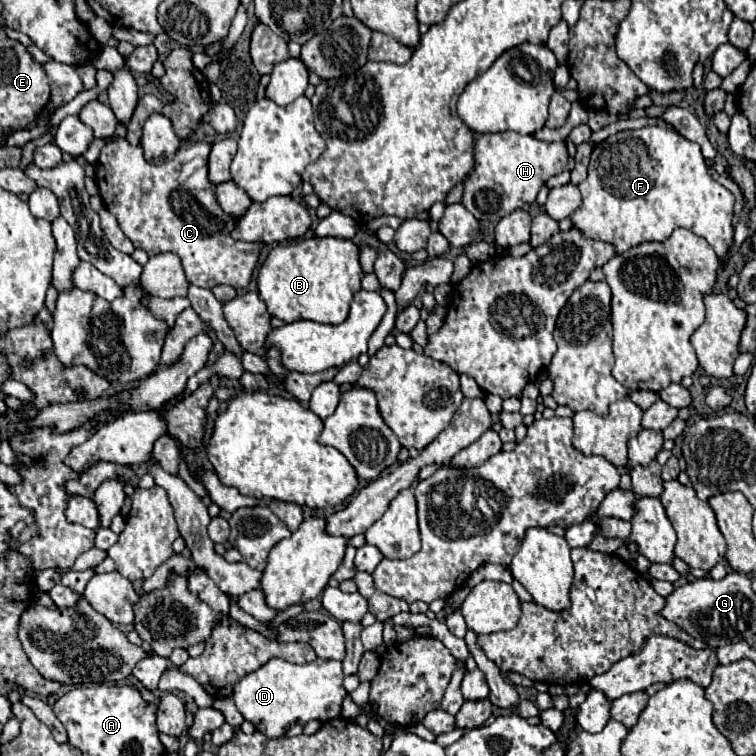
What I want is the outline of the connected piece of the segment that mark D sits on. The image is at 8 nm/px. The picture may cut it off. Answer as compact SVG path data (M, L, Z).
M270 659L260 669L242 677L232 693L232 699L246 721L268 739L282 737L294 723L306 725L312 719L330 721L340 715L346 689L342 685L342 663L332 659L316 659L296 665L284 659Z

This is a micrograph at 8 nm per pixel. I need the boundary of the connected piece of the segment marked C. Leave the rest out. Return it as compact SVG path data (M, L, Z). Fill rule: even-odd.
M126 137L106 139L106 145L100 149L94 179L96 179L98 193L100 193L106 209L118 219L120 229L134 243L136 249L144 249L150 257L164 253L164 251L176 253L182 259L186 279L192 285L212 289L220 283L224 283L234 289L244 289L244 287L248 287L248 283L252 279L252 271L258 263L260 245L236 241L230 237L230 231L236 227L236 219L232 215L224 213L214 197L214 183L208 181L208 165L206 165L208 153L210 153L208 143L194 143L186 149L178 149L174 159L160 163L160 165L152 165L144 159L142 147L130 145L126 141ZM142 179L154 181L154 189L150 191L150 195L142 193Z

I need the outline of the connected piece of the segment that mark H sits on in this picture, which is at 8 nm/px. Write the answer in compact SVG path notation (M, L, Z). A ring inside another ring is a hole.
M514 131L480 135L474 149L474 173L464 185L462 205L480 221L500 221L516 209L532 205L546 181L566 169L568 151L566 143L548 143L530 135L518 135Z

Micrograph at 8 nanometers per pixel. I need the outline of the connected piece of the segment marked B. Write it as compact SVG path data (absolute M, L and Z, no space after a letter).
M312 237L274 247L258 271L256 285L258 295L272 317L282 319L284 323L312 319L336 325L348 317L350 301L360 287L362 275L358 247L352 241Z

